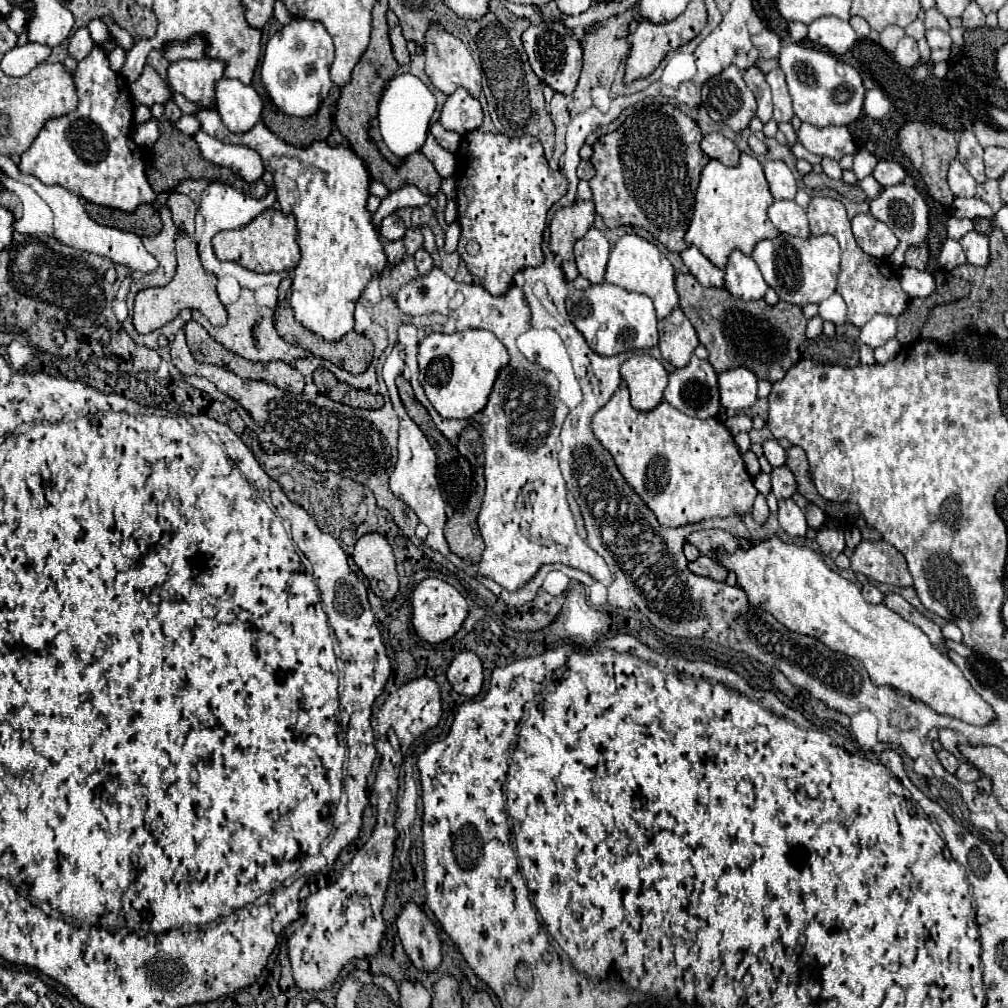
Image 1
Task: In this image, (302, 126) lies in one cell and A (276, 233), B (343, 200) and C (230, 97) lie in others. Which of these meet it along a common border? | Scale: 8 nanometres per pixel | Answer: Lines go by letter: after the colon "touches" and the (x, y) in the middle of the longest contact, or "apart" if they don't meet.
A: apart
B: touches (287, 141)
C: touches (260, 99)

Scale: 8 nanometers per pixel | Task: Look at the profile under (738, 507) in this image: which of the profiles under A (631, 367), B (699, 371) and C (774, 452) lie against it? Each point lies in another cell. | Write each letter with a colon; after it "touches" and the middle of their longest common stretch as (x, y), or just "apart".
A: touches (632, 404)
B: touches (686, 413)
C: apart

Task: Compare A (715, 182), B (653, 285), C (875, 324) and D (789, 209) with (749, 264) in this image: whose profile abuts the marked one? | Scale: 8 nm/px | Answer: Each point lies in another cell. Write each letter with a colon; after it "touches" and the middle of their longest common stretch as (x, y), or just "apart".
A: touches (738, 251)
B: apart
C: apart
D: apart

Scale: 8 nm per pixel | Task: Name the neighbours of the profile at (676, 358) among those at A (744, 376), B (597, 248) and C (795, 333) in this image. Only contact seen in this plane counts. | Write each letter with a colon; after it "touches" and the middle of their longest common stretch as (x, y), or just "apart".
A: apart
B: apart
C: touches (690, 323)

